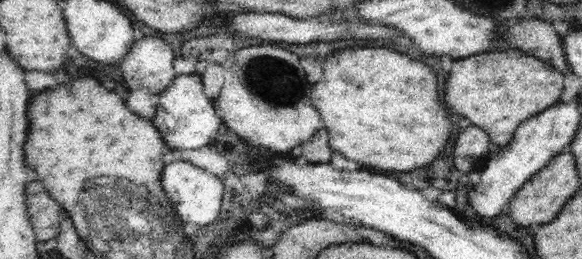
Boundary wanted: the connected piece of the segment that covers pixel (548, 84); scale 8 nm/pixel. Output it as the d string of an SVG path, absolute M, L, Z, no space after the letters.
M514 48L480 53L453 63L445 83L445 103L452 113L462 115L476 125L464 129L456 140L454 159L456 169L462 173L477 171L488 159L492 146L502 148L508 145L517 127L558 102L564 89L564 72L549 61L528 56Z

